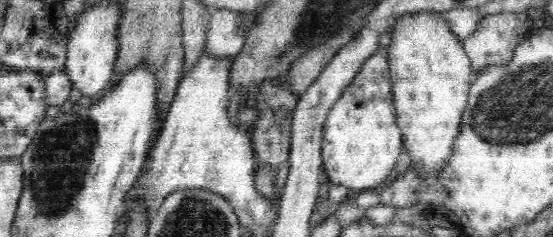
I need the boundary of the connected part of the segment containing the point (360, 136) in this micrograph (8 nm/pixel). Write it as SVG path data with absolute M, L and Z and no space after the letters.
M380 46L328 111L322 129L322 161L332 184L362 191L379 190L394 177L394 167L403 152L403 137L397 125L392 85L388 50Z

